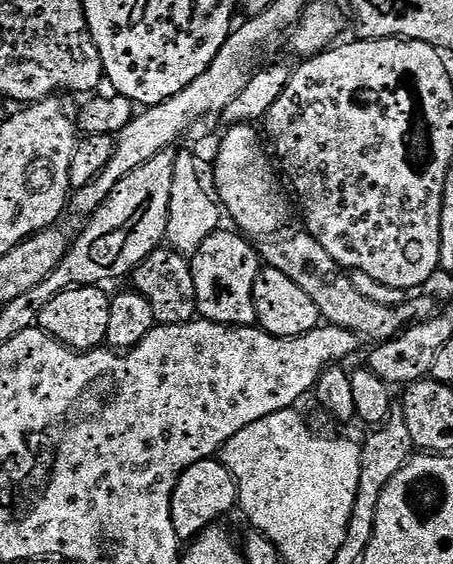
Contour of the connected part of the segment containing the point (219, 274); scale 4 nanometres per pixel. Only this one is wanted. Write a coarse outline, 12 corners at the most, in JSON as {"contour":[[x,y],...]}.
{"contour":[[216,231],[190,258],[204,321],[256,324],[261,257]]}

